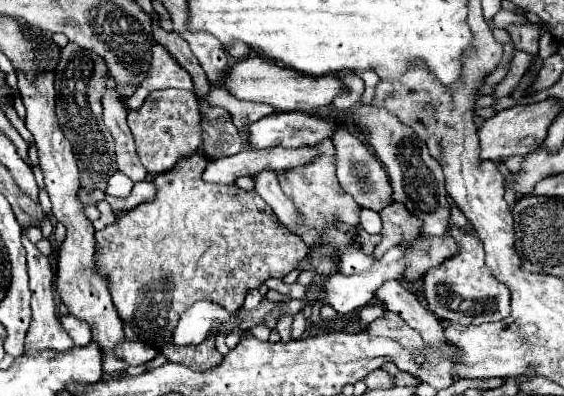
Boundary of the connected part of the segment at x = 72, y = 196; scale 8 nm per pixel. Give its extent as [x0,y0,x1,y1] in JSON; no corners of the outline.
[17,73,127,375]

